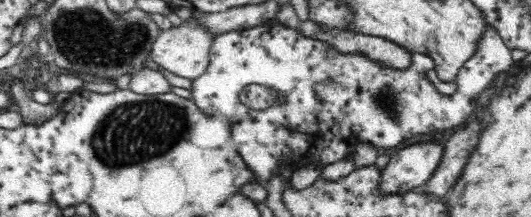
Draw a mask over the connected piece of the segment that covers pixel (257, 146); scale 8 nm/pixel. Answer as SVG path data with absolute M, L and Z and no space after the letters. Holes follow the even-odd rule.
M268 20L254 28L216 35L208 50L208 66L204 74L192 81L190 93L192 101L202 113L218 113L226 117L232 143L237 146L243 162L252 171L252 180L267 189L268 181L284 168L324 168L353 156L358 144L367 143L373 145L376 150L391 149L415 135L434 135L434 132L442 133L466 125L466 121L473 115L470 98L488 89L490 81L499 72L509 73L514 63L511 50L504 45L502 37L492 26L486 29L483 39L477 45L475 55L459 68L457 91L452 95L444 95L438 92L426 76L433 68L434 61L422 53L413 54L410 66L398 70L393 66L370 60L365 54L338 52L324 41L308 38L295 28ZM248 84L269 86L277 90L285 101L266 110L248 108L239 102L240 90Z

